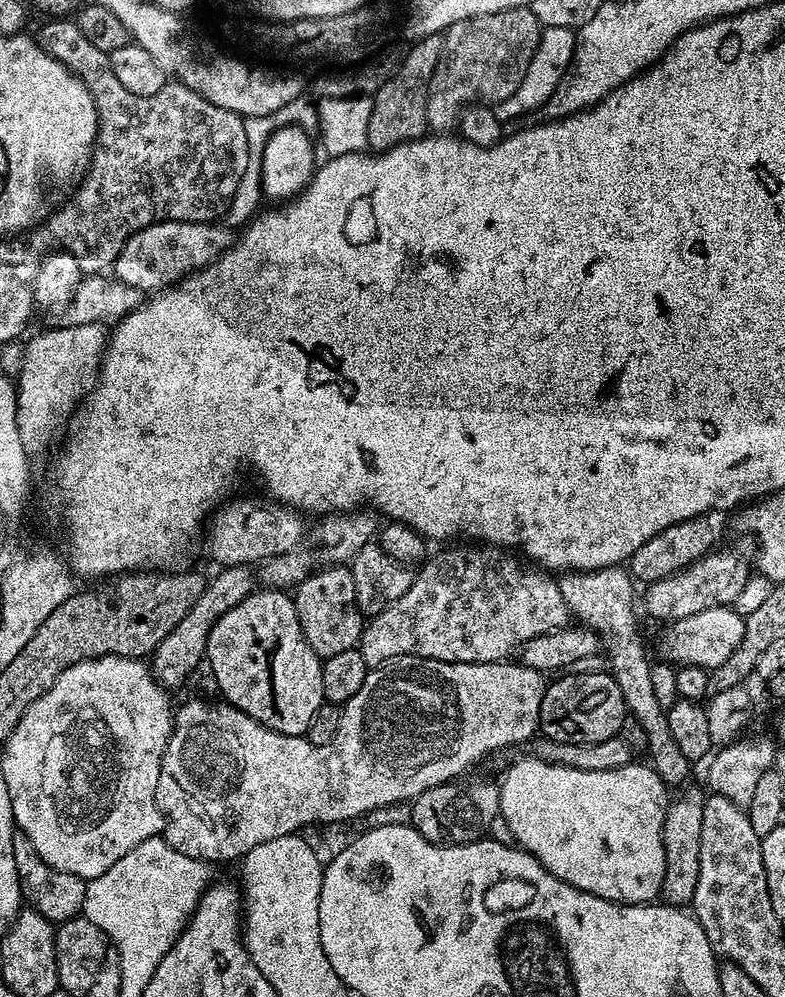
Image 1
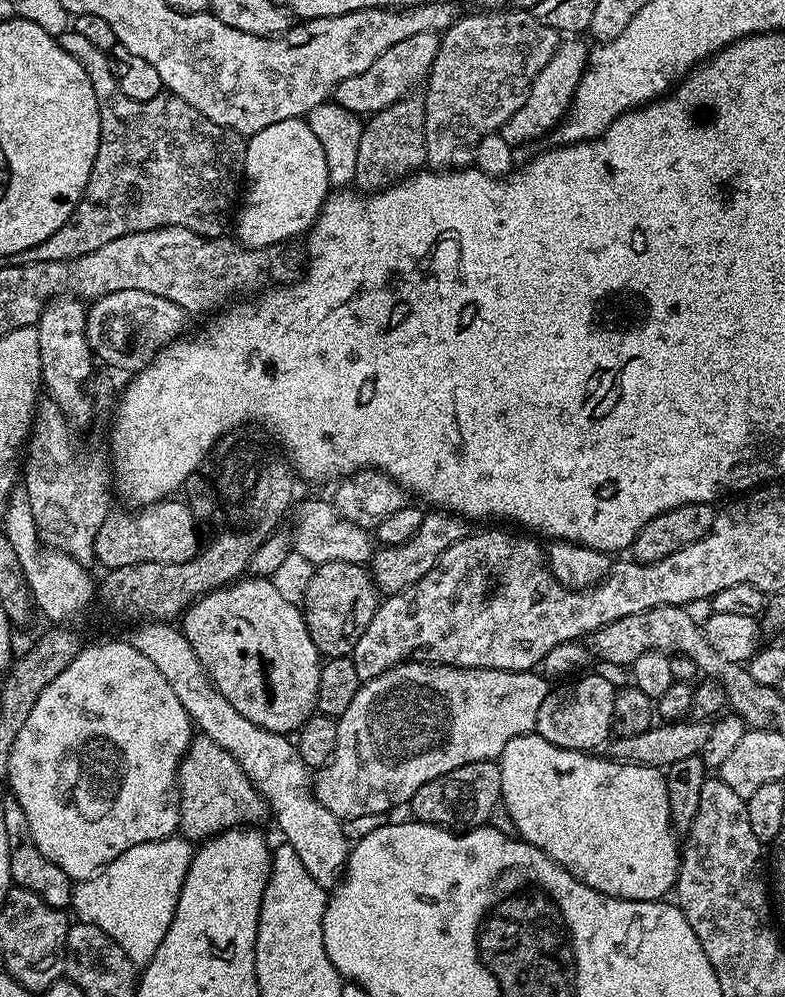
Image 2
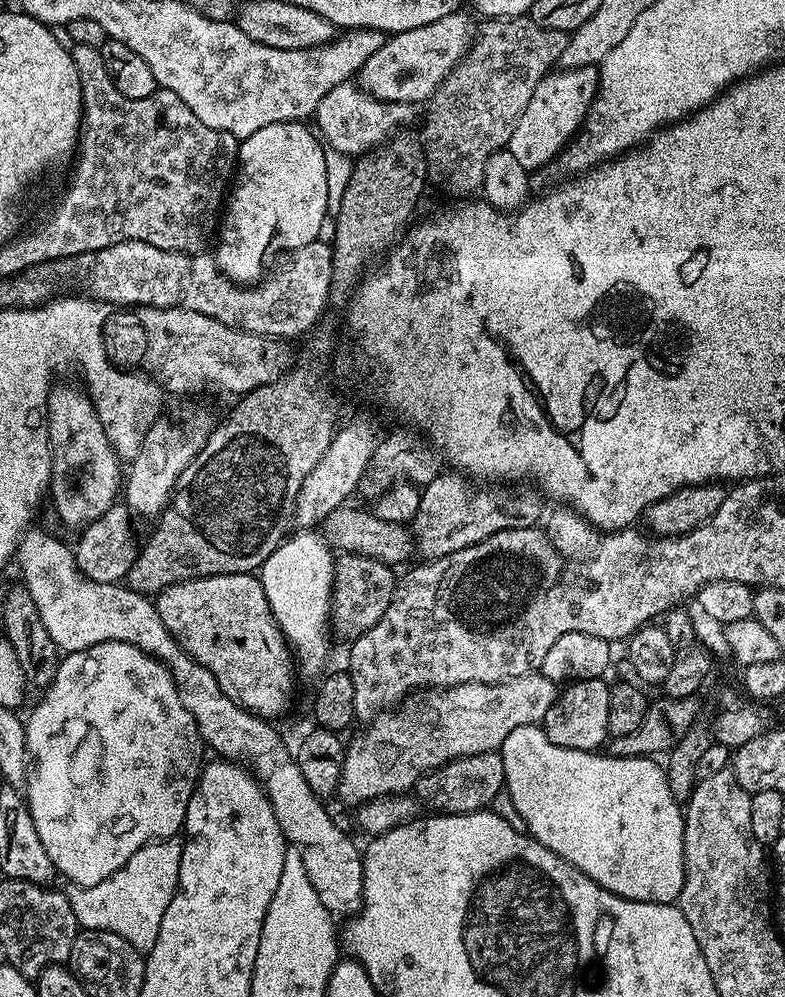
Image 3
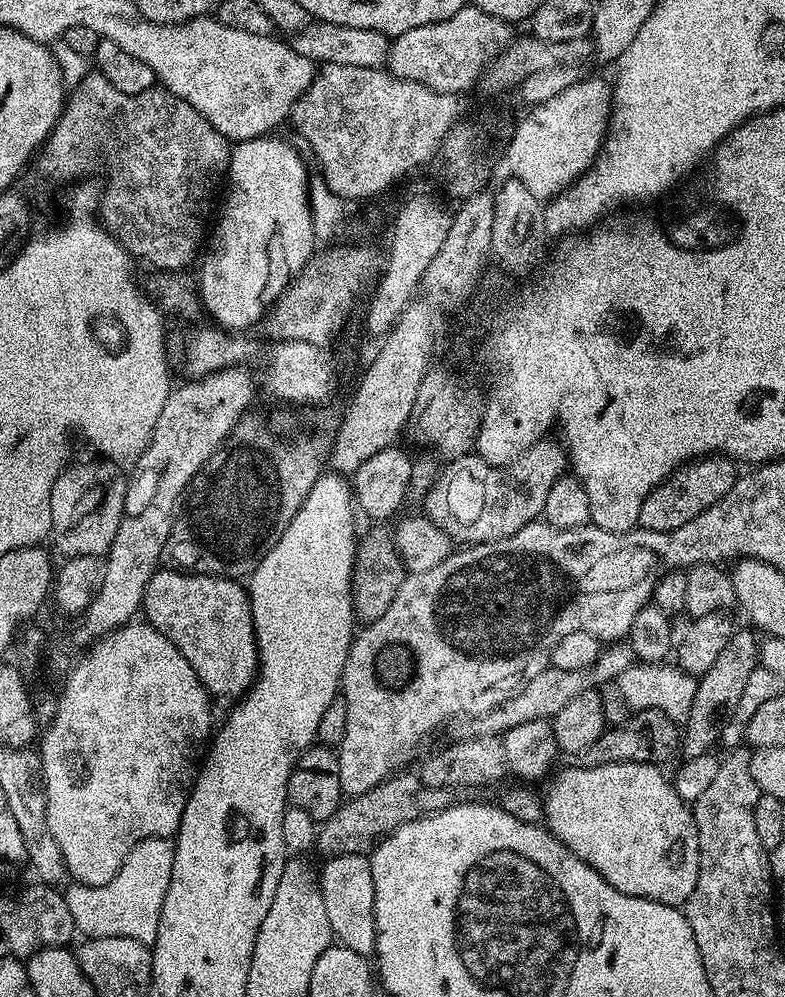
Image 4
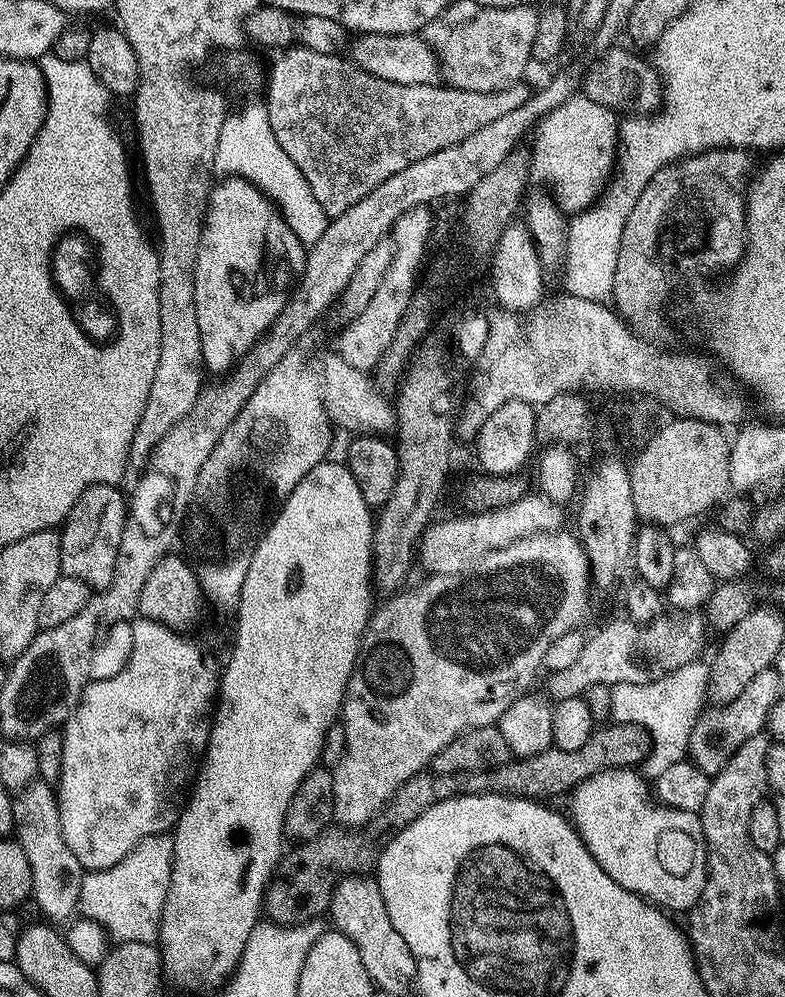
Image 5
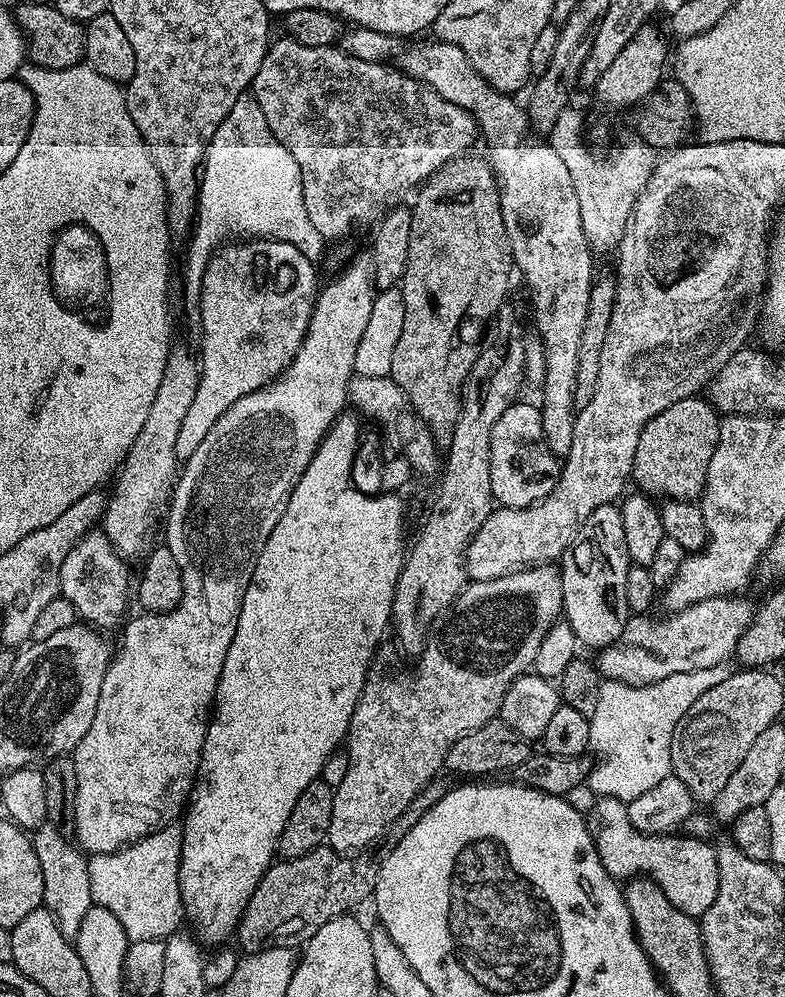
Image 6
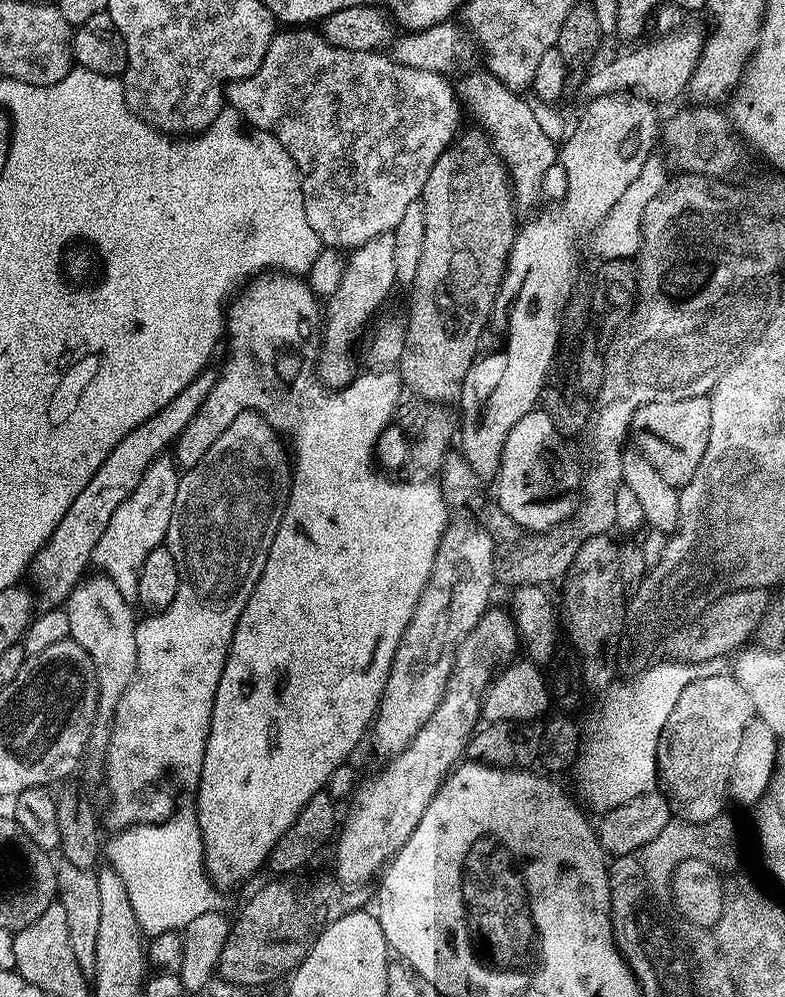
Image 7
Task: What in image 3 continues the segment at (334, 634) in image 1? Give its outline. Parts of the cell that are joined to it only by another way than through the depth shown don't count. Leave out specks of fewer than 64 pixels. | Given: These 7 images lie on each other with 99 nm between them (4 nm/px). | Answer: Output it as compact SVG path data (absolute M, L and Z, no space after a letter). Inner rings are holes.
M353 552L337 555L334 563L330 628L337 637L340 635L345 642L351 642L369 632L380 621L382 614L386 614L386 606L390 606L396 593L398 576L381 560Z

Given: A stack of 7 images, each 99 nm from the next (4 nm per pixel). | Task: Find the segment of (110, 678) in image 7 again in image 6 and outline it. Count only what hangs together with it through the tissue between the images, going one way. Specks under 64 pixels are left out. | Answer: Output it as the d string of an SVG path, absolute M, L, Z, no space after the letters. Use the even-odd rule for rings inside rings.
M102 530L87 532L70 554L66 554L66 562L62 562L60 571L60 596L74 605L76 615L83 623L97 630L121 627L124 611L128 608L128 596L130 600L130 584L128 588L128 572L124 564L125 557L116 553L110 538Z

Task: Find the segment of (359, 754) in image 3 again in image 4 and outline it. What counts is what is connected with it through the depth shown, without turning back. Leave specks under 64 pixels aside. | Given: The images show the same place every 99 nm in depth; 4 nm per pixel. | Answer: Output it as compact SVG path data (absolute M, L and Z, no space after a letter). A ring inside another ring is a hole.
M616 642L605 647L597 658L596 664L590 665L586 669L560 670L549 666L546 670L542 670L542 674L530 678L530 682L521 692L514 694L506 702L502 702L493 712L487 712L482 717L483 731L488 734L503 734L514 726L522 726L522 722L551 721L552 717L558 714L558 710L564 709L576 695L593 691L601 684L615 681L624 670L633 664L634 653L632 649L623 643Z

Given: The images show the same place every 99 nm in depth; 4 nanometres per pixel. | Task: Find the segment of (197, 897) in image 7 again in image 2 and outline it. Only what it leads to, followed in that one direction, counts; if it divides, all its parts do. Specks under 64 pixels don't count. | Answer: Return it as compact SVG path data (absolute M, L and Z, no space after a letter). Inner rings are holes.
M180 834L130 846L126 854L114 858L97 876L73 887L71 911L74 916L76 911L77 921L98 926L114 938L133 964L146 965L154 958L154 950L162 946L162 938L166 938L193 855L193 845Z

